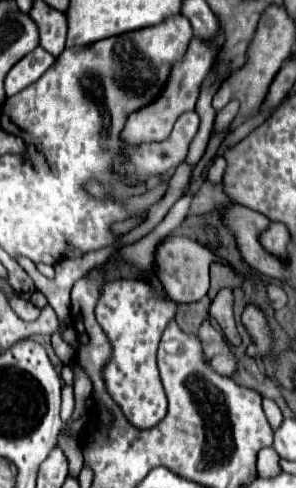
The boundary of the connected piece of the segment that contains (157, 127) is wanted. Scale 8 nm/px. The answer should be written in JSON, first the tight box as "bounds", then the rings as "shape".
{"bounds":[122,39,214,143],"shape":[[[192,39],[190,47],[188,47],[188,53],[184,57],[182,63],[178,63],[174,69],[172,69],[172,75],[170,75],[170,81],[164,89],[164,93],[150,105],[146,105],[144,109],[136,111],[130,115],[124,131],[122,131],[122,139],[124,141],[132,141],[132,143],[142,143],[142,141],[162,141],[170,135],[172,131],[172,125],[174,121],[186,113],[186,111],[192,111],[194,105],[196,105],[196,99],[198,99],[198,91],[200,91],[200,83],[202,79],[206,77],[206,73],[210,71],[212,63],[214,63],[214,47],[212,45],[204,45],[202,41],[198,39]]]}

